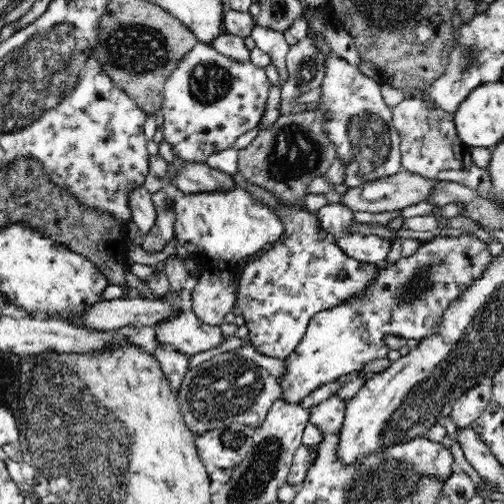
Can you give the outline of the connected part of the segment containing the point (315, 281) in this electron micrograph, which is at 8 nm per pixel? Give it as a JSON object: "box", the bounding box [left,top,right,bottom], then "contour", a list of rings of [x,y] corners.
{"box":[205,147,379,358],"contour":[[[234,147],[210,156],[205,164],[232,176],[236,185],[262,205],[269,206],[282,221],[282,236],[272,242],[272,250],[251,260],[238,276],[237,302],[249,330],[247,337],[256,352],[272,358],[288,358],[301,342],[314,314],[362,296],[376,280],[379,267],[346,255],[346,251],[337,246],[336,238],[320,228],[313,212],[281,203],[270,190],[249,184],[238,173],[238,152]]]}

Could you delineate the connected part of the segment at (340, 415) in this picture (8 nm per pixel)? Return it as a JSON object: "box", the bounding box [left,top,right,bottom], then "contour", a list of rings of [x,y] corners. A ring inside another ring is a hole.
{"box":[308,395,347,436],"contour":[[[336,395],[320,402],[318,406],[310,408],[308,424],[316,425],[324,436],[338,432],[346,418],[347,402]]]}

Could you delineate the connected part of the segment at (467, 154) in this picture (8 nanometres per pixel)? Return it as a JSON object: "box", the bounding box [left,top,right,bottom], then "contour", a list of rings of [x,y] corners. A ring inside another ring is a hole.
{"box":[394,96,492,197],"contour":[[[418,96],[406,97],[394,108],[394,128],[401,138],[401,169],[422,176],[427,180],[449,181],[462,184],[478,192],[480,197],[492,193],[491,174],[474,164],[470,148],[458,137],[455,123],[429,108]]]}

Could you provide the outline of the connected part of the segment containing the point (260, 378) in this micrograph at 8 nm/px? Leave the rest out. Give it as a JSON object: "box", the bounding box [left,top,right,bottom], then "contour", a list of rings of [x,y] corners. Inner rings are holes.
{"box":[177,351,282,435],"contour":[[[235,351],[217,354],[188,369],[179,391],[177,402],[186,424],[195,435],[225,428],[234,422],[258,428],[274,402],[282,396],[279,378]]]}

